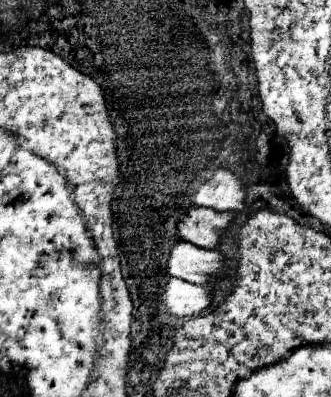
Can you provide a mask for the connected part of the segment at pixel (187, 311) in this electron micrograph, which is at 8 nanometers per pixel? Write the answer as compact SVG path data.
M170 278L164 290L162 304L166 306L168 314L186 318L202 312L210 304L210 288L188 284L178 278Z

